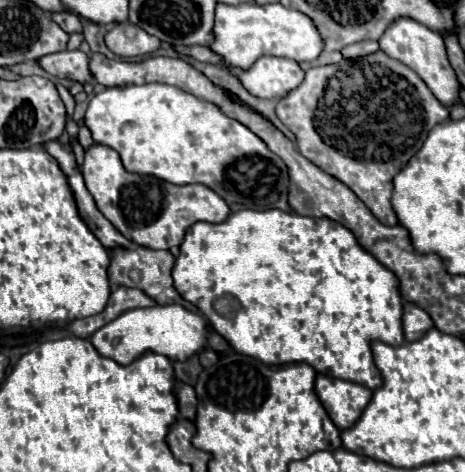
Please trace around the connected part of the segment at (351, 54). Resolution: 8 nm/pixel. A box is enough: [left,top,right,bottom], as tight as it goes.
[342,42,378,58]

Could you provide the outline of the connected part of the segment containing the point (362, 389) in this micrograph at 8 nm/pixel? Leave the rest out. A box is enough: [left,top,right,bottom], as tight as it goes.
[316,374,372,430]

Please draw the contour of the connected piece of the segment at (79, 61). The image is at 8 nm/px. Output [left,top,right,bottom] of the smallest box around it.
[36,50,94,82]

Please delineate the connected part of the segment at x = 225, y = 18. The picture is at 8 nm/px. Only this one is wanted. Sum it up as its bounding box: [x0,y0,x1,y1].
[210,2,324,68]

